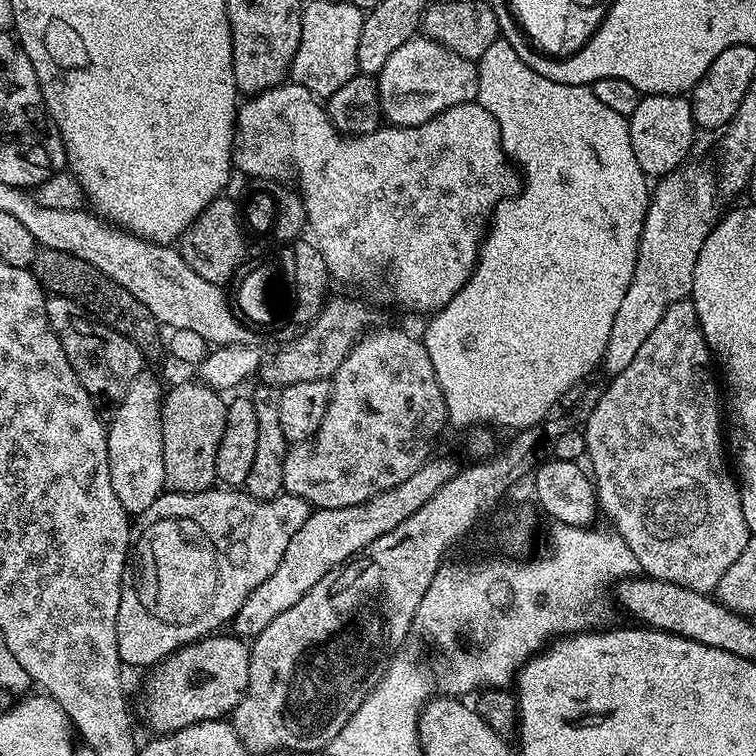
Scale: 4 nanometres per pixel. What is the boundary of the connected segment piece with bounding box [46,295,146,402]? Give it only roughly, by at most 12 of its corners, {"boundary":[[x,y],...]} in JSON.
{"boundary":[[49,295],[48,321],[78,382],[118,402],[145,367],[133,340]]}

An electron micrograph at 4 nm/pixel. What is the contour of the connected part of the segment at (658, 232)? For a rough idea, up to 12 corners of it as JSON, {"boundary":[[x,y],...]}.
{"boundary":[[685,162],[651,189],[634,275],[601,360],[626,370],[691,295],[718,219],[717,173]]}

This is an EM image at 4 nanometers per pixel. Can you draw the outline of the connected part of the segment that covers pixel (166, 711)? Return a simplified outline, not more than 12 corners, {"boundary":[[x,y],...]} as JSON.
{"boundary":[[184,644],[151,669],[144,716],[167,734],[236,709],[250,648]]}

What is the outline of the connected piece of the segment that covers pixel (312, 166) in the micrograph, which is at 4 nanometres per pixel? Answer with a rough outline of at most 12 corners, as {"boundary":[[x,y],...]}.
{"boundary":[[249,95],[235,167],[288,164],[333,281],[435,314],[522,177],[478,102],[339,132]]}

